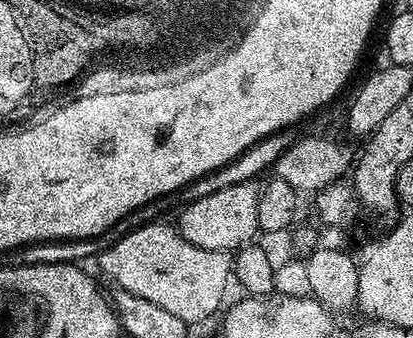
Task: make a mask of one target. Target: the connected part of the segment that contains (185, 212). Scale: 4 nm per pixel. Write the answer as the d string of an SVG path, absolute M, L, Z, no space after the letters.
M252 181L232 184L202 199L186 202L181 206L181 215L175 219L177 230L189 244L208 250L236 252L243 246L250 245L259 234L257 225L258 187Z

